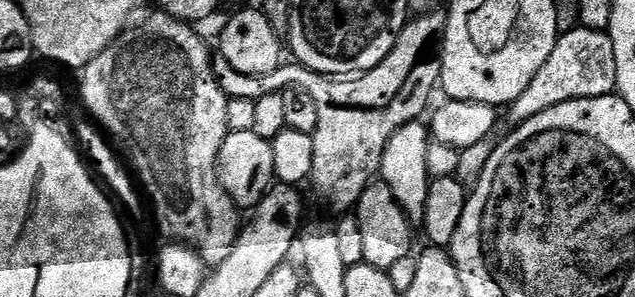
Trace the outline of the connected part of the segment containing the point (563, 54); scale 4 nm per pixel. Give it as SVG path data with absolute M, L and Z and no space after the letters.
M575 27L567 29L552 47L552 55L536 71L532 83L509 106L508 112L514 123L521 123L556 107L576 99L608 97L617 90L616 47L612 47L609 32L601 29Z

